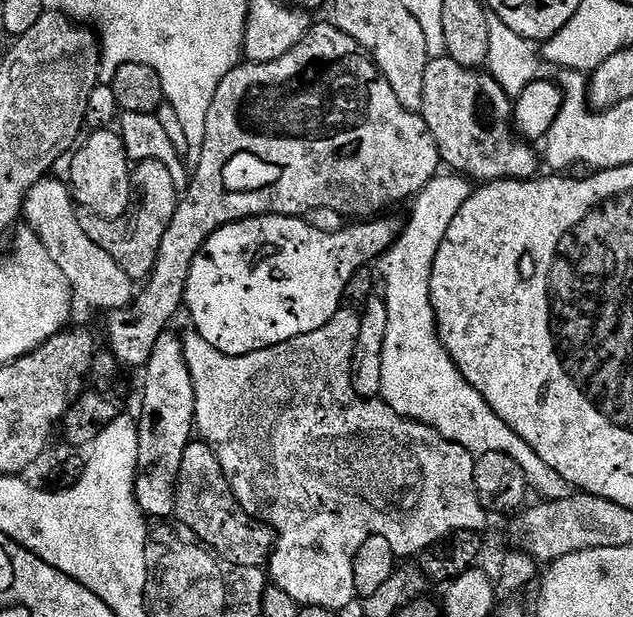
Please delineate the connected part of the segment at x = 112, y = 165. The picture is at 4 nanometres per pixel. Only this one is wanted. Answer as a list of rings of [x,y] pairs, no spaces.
[[[96,129],[91,134],[75,148],[71,156],[72,168],[66,179],[72,198],[85,212],[97,215],[99,219],[125,218],[132,203],[132,179],[128,176],[130,160],[124,138],[112,129]]]

